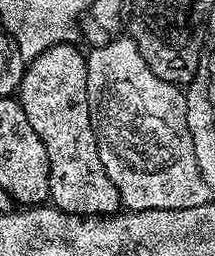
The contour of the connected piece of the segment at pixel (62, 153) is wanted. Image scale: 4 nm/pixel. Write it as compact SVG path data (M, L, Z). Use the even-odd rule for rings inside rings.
M76 44L56 45L34 61L28 62L21 80L19 100L23 111L27 111L27 120L35 127L35 135L43 139L43 147L47 147L49 160L49 201L65 213L74 213L80 217L107 217L122 208L119 191L115 191L115 183L107 175L103 167L103 159L99 159L97 134L93 132L89 104L87 103L87 63L86 54L77 50Z

